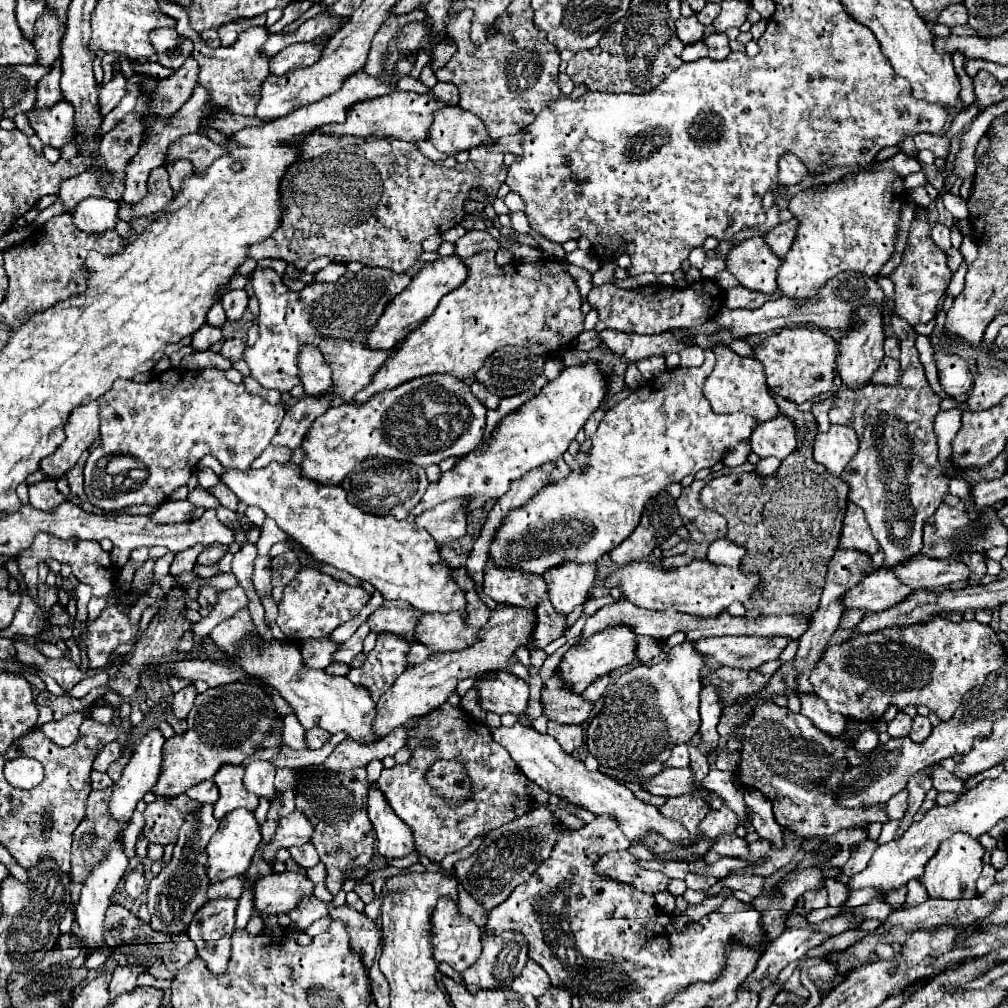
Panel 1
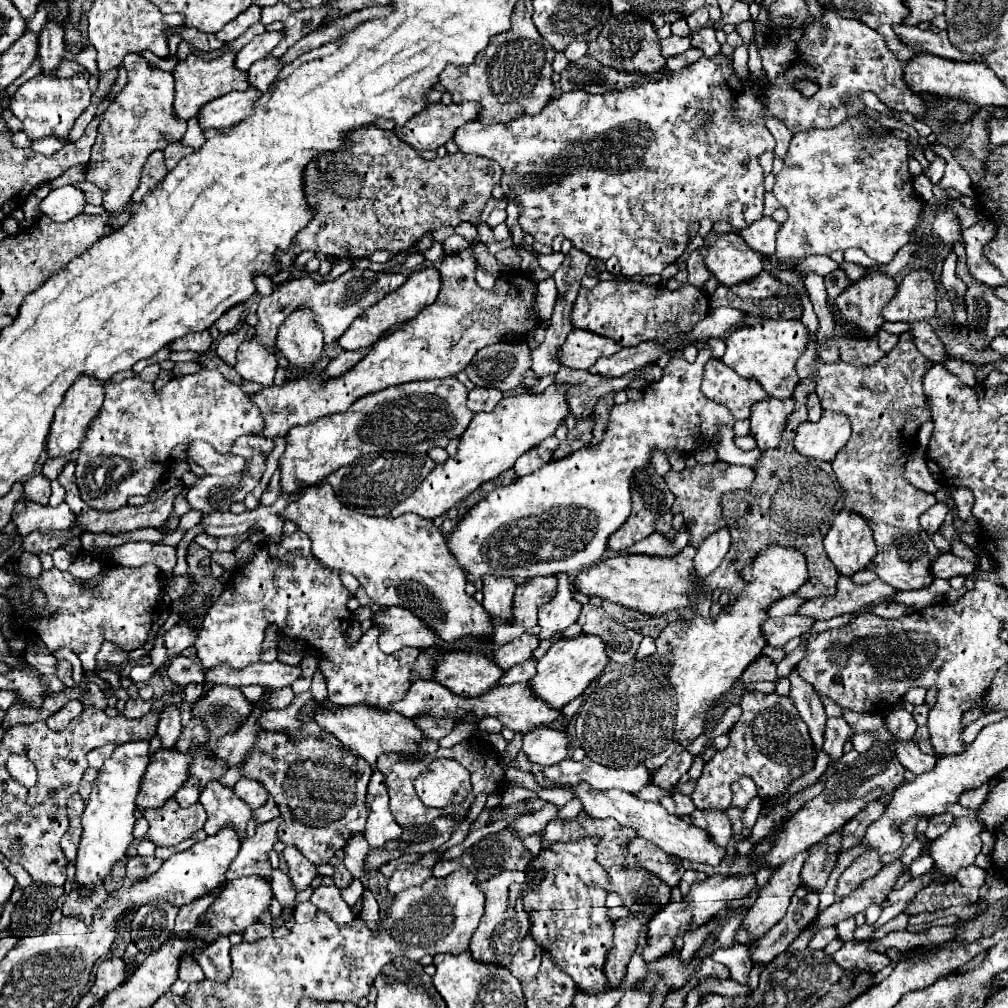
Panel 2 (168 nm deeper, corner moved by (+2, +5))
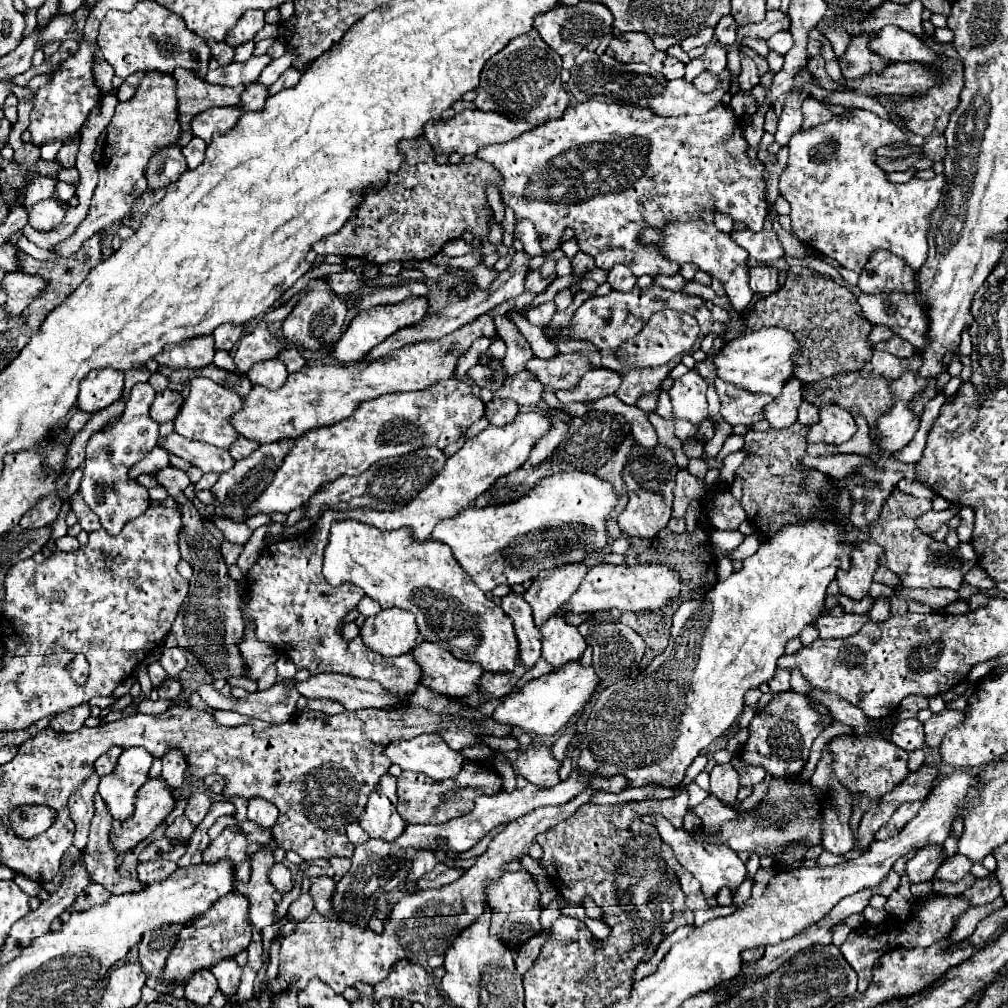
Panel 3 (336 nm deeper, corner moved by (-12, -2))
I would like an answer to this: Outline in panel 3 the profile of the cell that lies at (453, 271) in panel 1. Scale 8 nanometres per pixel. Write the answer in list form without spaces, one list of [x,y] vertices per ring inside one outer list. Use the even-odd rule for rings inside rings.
[[[410,297],[404,299],[402,303],[390,305],[390,307],[376,307],[374,311],[366,311],[366,315],[358,315],[352,319],[352,323],[348,325],[348,329],[344,331],[342,339],[338,339],[338,343],[334,345],[332,353],[338,361],[342,363],[356,363],[360,361],[372,347],[376,347],[378,343],[382,343],[386,337],[394,335],[396,331],[400,331],[402,327],[420,323],[424,317],[428,315],[428,297]]]

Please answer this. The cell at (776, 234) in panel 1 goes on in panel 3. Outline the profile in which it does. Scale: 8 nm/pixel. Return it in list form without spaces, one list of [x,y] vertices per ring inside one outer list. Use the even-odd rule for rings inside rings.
[[[744,229],[744,231],[732,231],[730,235],[740,247],[744,247],[750,253],[750,263],[752,261],[772,263],[772,261],[778,261],[780,257],[784,257],[782,243],[774,229],[764,229],[760,233]]]

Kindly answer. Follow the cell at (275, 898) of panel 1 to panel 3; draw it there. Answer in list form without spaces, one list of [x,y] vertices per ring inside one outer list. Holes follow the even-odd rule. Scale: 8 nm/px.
[[[234,891],[234,895],[218,899],[218,903],[214,903],[214,907],[206,911],[206,915],[200,915],[198,919],[190,921],[180,931],[178,945],[172,949],[162,969],[160,979],[168,985],[168,989],[174,989],[176,983],[188,983],[194,973],[208,969],[226,957],[234,957],[240,949],[246,949],[248,943],[252,941],[252,923],[248,919],[248,911],[250,911],[248,897]]]

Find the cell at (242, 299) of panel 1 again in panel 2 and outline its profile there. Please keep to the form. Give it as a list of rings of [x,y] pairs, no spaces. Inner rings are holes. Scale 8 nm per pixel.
[[[238,304],[236,308],[228,310],[228,312],[226,312],[226,314],[224,314],[220,320],[216,320],[214,328],[216,328],[216,330],[220,330],[222,334],[228,334],[228,332],[236,330],[236,326],[238,326],[240,318],[242,318],[242,306]]]

